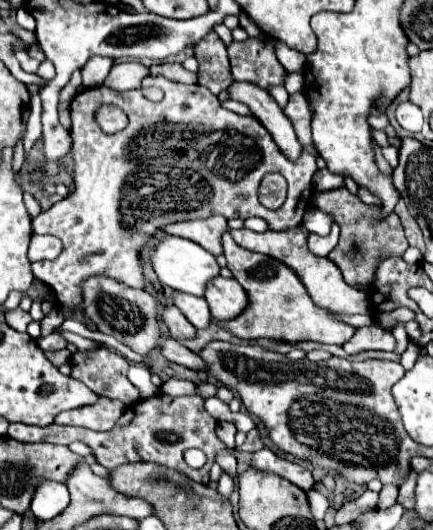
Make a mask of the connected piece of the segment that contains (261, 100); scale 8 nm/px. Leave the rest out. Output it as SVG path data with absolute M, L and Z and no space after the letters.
M233 81L227 91L233 101L245 103L251 109L251 113L265 125L273 141L289 159L299 157L301 147L295 139L295 129L267 91L263 91L259 85L249 81Z

